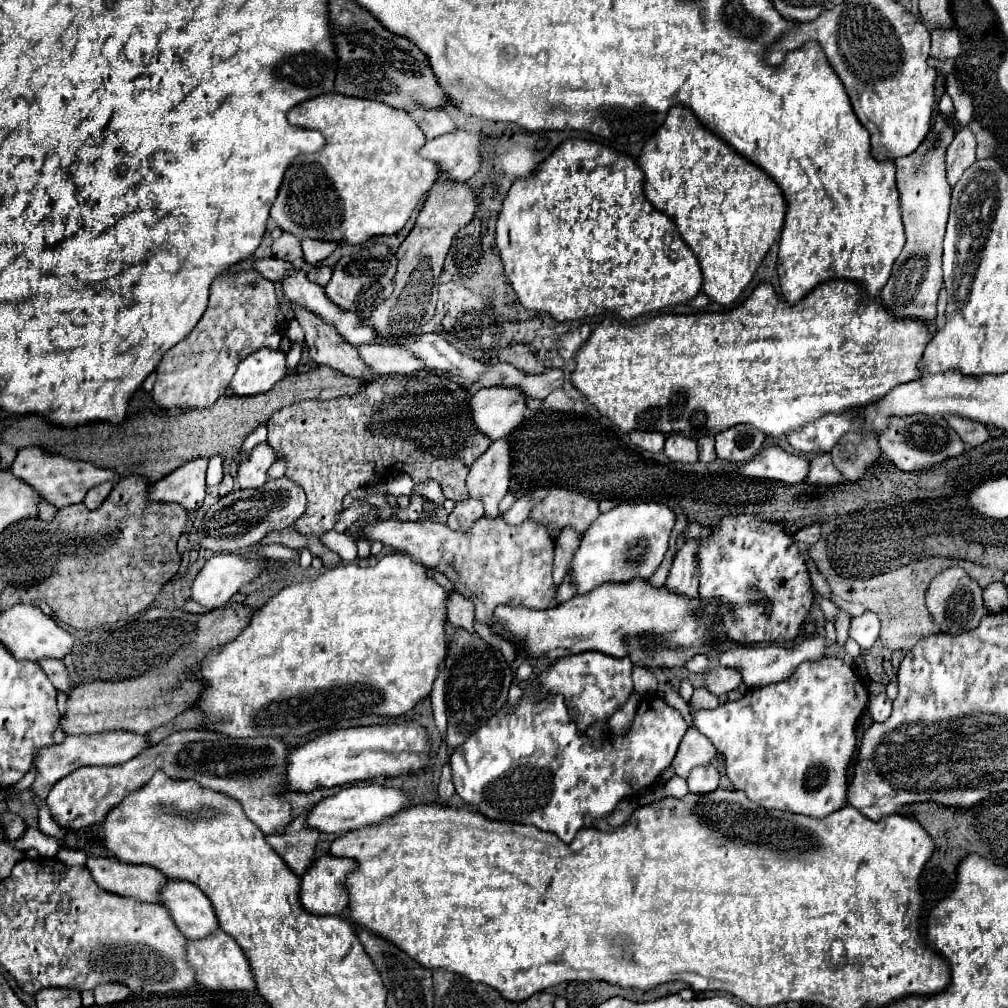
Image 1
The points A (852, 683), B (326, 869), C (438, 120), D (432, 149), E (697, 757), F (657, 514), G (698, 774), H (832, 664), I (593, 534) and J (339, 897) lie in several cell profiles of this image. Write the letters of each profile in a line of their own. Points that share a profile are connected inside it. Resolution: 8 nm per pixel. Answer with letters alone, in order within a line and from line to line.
A H
B J
C
D
E
F I
G

